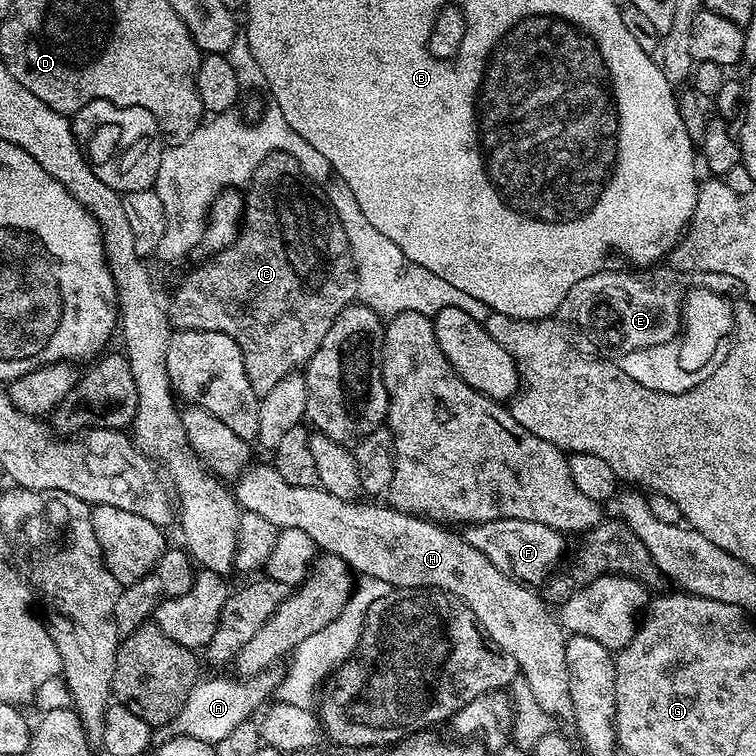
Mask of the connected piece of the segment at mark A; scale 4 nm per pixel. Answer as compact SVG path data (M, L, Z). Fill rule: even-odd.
M265 670L255 676L235 678L212 678L199 681L187 696L182 710L172 723L175 735L192 736L200 741L215 744L226 738L244 720L251 719L254 713L278 686L278 678L273 671Z

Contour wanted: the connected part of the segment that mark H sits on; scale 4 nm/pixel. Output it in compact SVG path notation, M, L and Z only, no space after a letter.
M258 464L241 472L235 481L236 503L243 511L262 514L278 530L289 528L310 534L317 549L342 557L361 577L382 578L396 590L430 588L460 597L463 604L474 610L484 635L514 658L519 675L524 676L533 691L539 711L571 721L566 632L559 619L548 613L549 605L537 593L536 597L529 585L506 578L482 550L474 550L459 535L451 536L444 529L447 527L431 519L413 519L416 521L412 524L412 537L404 544L400 535L408 528L405 513L391 506L375 508L372 504L343 500L322 487L290 486L290 482L282 482L275 466Z

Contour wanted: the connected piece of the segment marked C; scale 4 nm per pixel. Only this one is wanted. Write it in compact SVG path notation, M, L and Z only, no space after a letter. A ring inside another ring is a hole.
M271 152L258 166L256 173L246 188L244 196L244 219L240 226L240 234L236 241L221 252L213 252L207 257L205 264L200 264L196 272L192 272L176 288L172 301L167 301L166 311L168 322L178 332L217 332L234 338L238 350L242 350L242 358L246 366L246 378L250 378L250 386L254 386L257 396L263 398L265 394L274 390L282 378L293 375L295 364L303 365L311 360L318 350L322 338L326 338L326 330L340 317L342 310L357 299L356 291L356 263L352 257L352 247L346 238L346 230L342 230L342 222L338 222L338 214L330 206L325 189L315 180L311 180L302 170L302 166L289 152Z

